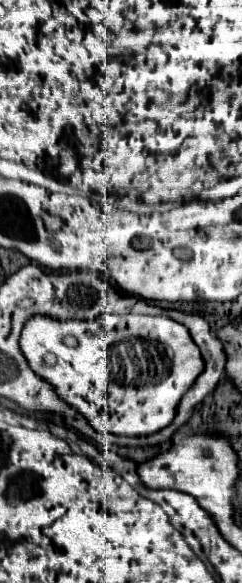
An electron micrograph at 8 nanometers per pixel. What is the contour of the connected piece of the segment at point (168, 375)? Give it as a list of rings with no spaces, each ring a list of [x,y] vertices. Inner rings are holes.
[[[106,313],[94,321],[48,319],[48,315],[40,315],[28,319],[26,327],[22,327],[20,347],[22,355],[26,355],[26,361],[30,363],[30,369],[34,369],[40,379],[46,379],[46,383],[58,391],[58,397],[86,417],[86,421],[102,435],[146,437],[162,431],[162,427],[168,427],[174,421],[182,395],[204,371],[204,359],[188,329],[164,315],[150,317]]]

